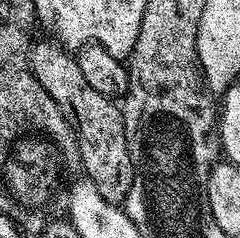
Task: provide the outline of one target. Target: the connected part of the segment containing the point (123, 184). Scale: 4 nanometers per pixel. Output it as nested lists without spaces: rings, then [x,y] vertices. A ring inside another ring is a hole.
[[[36,40],[32,44],[29,50],[31,74],[37,83],[41,83],[41,87],[45,87],[45,91],[49,91],[53,103],[57,103],[57,107],[75,126],[75,138],[79,141],[82,172],[86,180],[91,181],[109,203],[119,205],[126,202],[129,187],[133,187],[133,159],[129,159],[122,108],[112,98],[89,87],[88,80],[81,75],[76,58],[58,40],[50,40]]]

